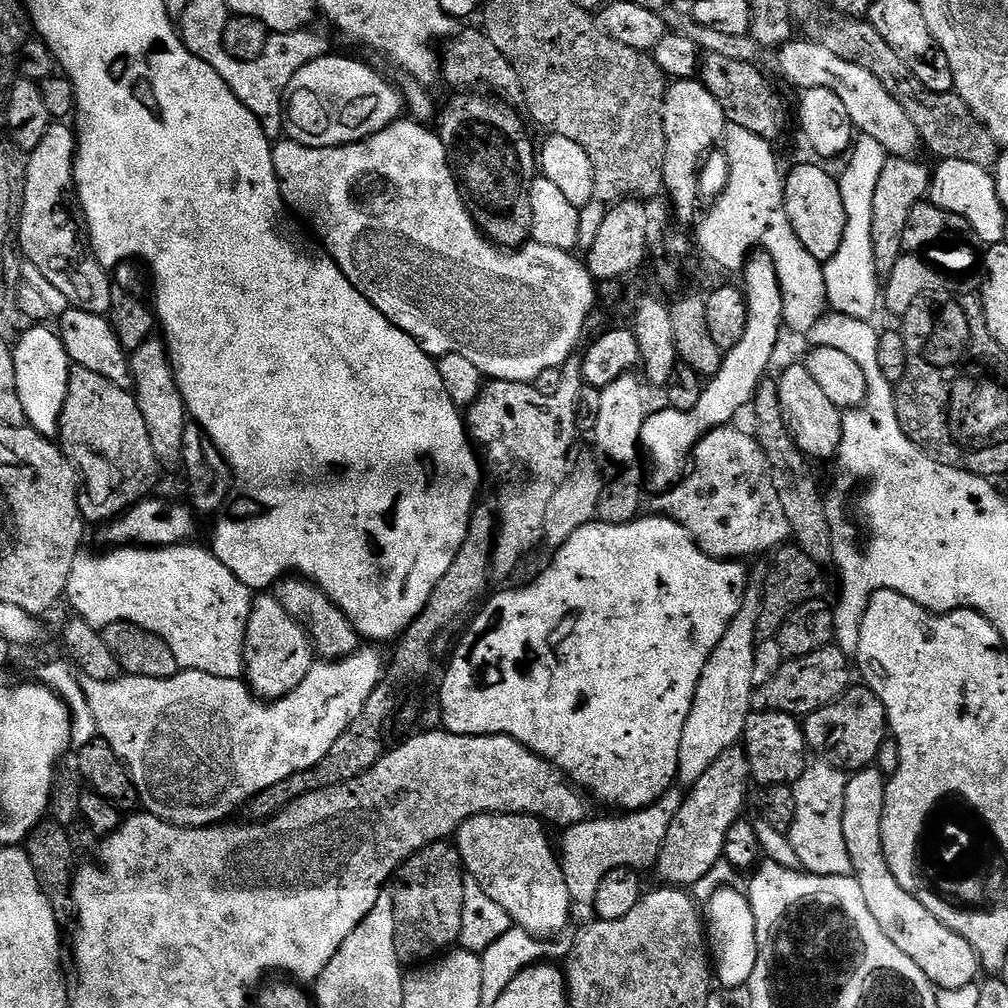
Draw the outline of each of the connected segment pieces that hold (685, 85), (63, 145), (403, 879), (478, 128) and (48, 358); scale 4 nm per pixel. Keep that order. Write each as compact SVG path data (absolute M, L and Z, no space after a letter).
M699 79L672 80L664 99L664 129L666 130L666 154L662 188L663 191L668 191L668 200L672 203L673 214L682 223L691 225L701 211L700 163L707 158L708 151L719 140L721 143L726 136L724 108L718 102L716 95L706 90L706 86Z
M53 122L46 130L46 138L42 138L42 142L38 142L36 148L31 149L28 160L28 169L24 172L24 184L22 180L22 211L20 213L20 246L26 260L38 266L38 270L42 270L42 274L46 274L50 278L50 282L54 282L54 286L58 286L58 290L62 290L62 294L66 294L69 305L74 308L81 308L87 312L93 312L99 316L111 313L112 310L112 293L114 285L110 277L109 269L106 269L96 260L96 253L92 251L91 243L88 239L88 229L85 221L78 215L77 209L68 200L64 200L68 195L73 195L76 186L76 134L75 131L67 123Z
M452 842L428 844L400 865L390 895L394 910L394 946L401 965L428 962L431 956L439 957L459 941L465 879L460 851Z
M456 94L453 97L452 105L445 110L444 117L440 120L438 135L444 143L444 149L448 151L448 159L452 162L459 183L466 189L471 203L476 203L488 215L479 217L480 230L492 243L502 248L523 248L532 240L534 210L530 210L530 194L532 183L538 179L537 145L532 145L519 114L512 109L515 107L509 106L505 101L488 94Z
M30 326L22 333L13 347L15 389L18 390L27 423L42 435L52 438L59 433L69 392L69 374L72 363L66 354L59 333L48 326Z

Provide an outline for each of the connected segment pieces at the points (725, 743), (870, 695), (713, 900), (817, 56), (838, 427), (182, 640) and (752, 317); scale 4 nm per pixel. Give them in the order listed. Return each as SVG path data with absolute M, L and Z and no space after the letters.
M749 587L744 593L744 601L726 634L722 634L722 642L714 646L714 654L710 654L710 662L706 662L706 670L702 670L702 678L698 678L698 690L694 690L694 702L690 706L690 718L686 718L686 726L682 726L682 746L678 750L679 783L691 786L726 754L726 750L737 747L744 735L744 727L754 709L752 693L754 691L754 654L758 643L758 618L762 607L762 592L759 587Z
M867 686L856 687L849 687L839 700L830 706L822 706L822 710L814 710L814 714L802 720L804 740L809 749L819 759L827 760L841 770L859 770L875 765L882 742L890 736L886 706L882 706L878 694L871 692Z
M720 888L708 900L706 908L706 943L710 949L710 964L714 969L715 979L724 988L743 989L754 974L754 962L758 962L758 946L756 945L756 927L754 926L754 910L750 906L747 895L736 888Z
M793 38L786 44L780 45L780 72L799 90L809 88L825 88L838 98L842 98L842 106L846 106L846 114L850 114L853 129L857 133L874 138L874 142L882 142L889 156L911 157L922 141L914 122L910 122L910 114L898 106L898 102L882 86L870 70L862 70L862 66L854 66L854 62L846 62L846 58L838 58L838 54L826 50L826 46L812 40Z
M803 363L792 364L778 376L782 410L788 421L788 428L804 455L816 460L835 461L840 454L840 444L844 440L844 417L841 409L826 398L826 393L814 382L810 370Z
M124 546L119 550L112 550L109 556L104 554L88 554L86 550L75 556L73 569L70 578L67 580L66 600L69 600L75 608L75 615L87 622L96 631L102 632L114 624L137 624L162 638L170 650L174 650L174 658L178 658L178 666L182 670L189 672L205 672L214 674L214 678L234 678L241 679L244 676L244 639L246 638L246 622L250 618L252 601L254 599L253 589L246 587L238 577L226 566L222 566L220 559L216 557L207 547L188 548L192 546L173 546L171 548L161 548L159 546Z
M763 250L749 255L742 269L743 276L742 287L748 307L746 331L738 341L738 346L724 353L722 366L718 374L705 383L702 398L698 398L698 406L689 412L679 412L664 406L661 412L649 411L644 419L642 448L646 456L648 452L648 460L652 463L652 484L659 490L667 490L680 483L689 471L690 461L704 437L714 428L731 425L735 421L732 419L753 403L761 382L769 375L772 355L780 344L780 328L782 332L786 324L784 295L774 270L774 262Z

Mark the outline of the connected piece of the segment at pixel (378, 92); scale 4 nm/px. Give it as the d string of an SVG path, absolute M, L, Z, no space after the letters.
M325 54L302 66L290 82L286 93L286 136L307 148L341 148L343 144L356 144L367 136L386 130L394 121L401 119L406 105L402 92L384 76L379 76L368 64L351 60L348 56Z

